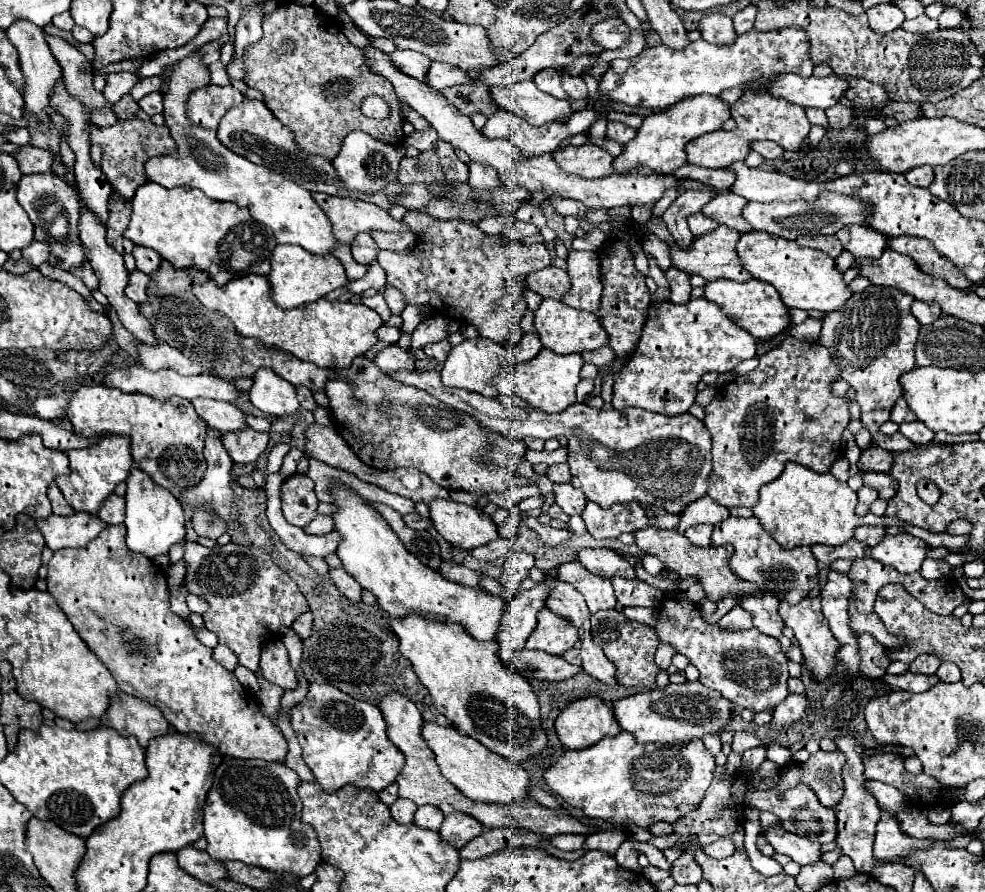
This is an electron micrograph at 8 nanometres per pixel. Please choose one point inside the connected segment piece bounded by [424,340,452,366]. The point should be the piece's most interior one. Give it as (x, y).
(439, 350)

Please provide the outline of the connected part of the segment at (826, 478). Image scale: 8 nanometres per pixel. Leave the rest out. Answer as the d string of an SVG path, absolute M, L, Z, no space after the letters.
M788 462L780 478L766 484L760 490L760 500L752 508L754 516L760 520L760 524L784 546L784 548L796 548L796 546L812 546L812 544L826 544L826 546L842 546L854 536L854 530L860 526L883 525L898 526L906 533L910 533L927 543L930 547L947 547L952 552L957 552L966 544L968 535L949 535L928 532L917 526L909 525L897 518L876 516L872 512L858 516L854 512L856 508L856 492L850 490L846 482L838 482L830 472L816 474L814 470Z

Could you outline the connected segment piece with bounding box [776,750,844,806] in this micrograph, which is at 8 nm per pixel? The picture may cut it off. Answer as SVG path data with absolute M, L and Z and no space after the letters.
M820 750L812 754L808 762L784 768L782 780L778 782L776 790L784 792L802 782L816 792L818 800L824 806L834 806L844 796L842 764L844 764L844 754L840 754L840 750L836 752Z

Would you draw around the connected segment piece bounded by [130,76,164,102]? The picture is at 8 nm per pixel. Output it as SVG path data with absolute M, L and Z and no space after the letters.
M152 76L152 78L142 78L132 90L130 90L130 96L138 102L140 98L144 98L146 94L150 92L156 92L156 90L162 90L164 86L164 80L160 80L160 76Z

